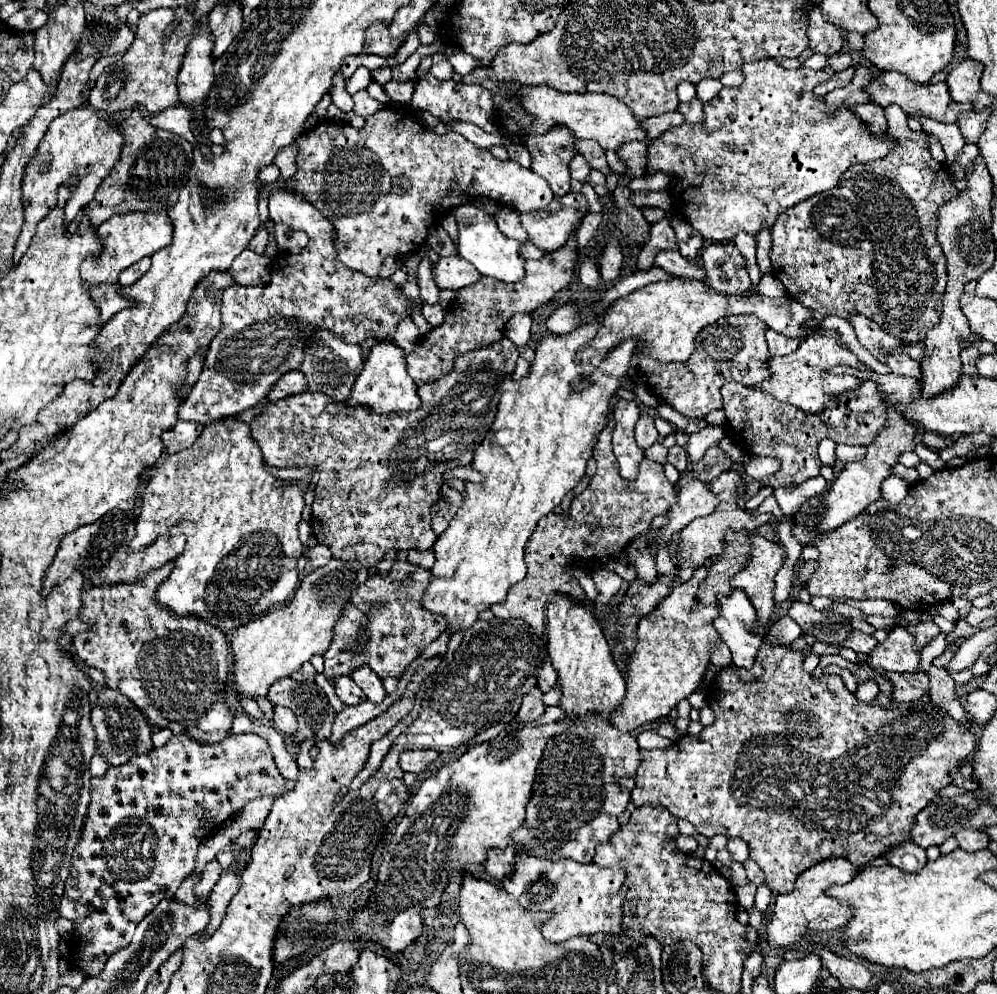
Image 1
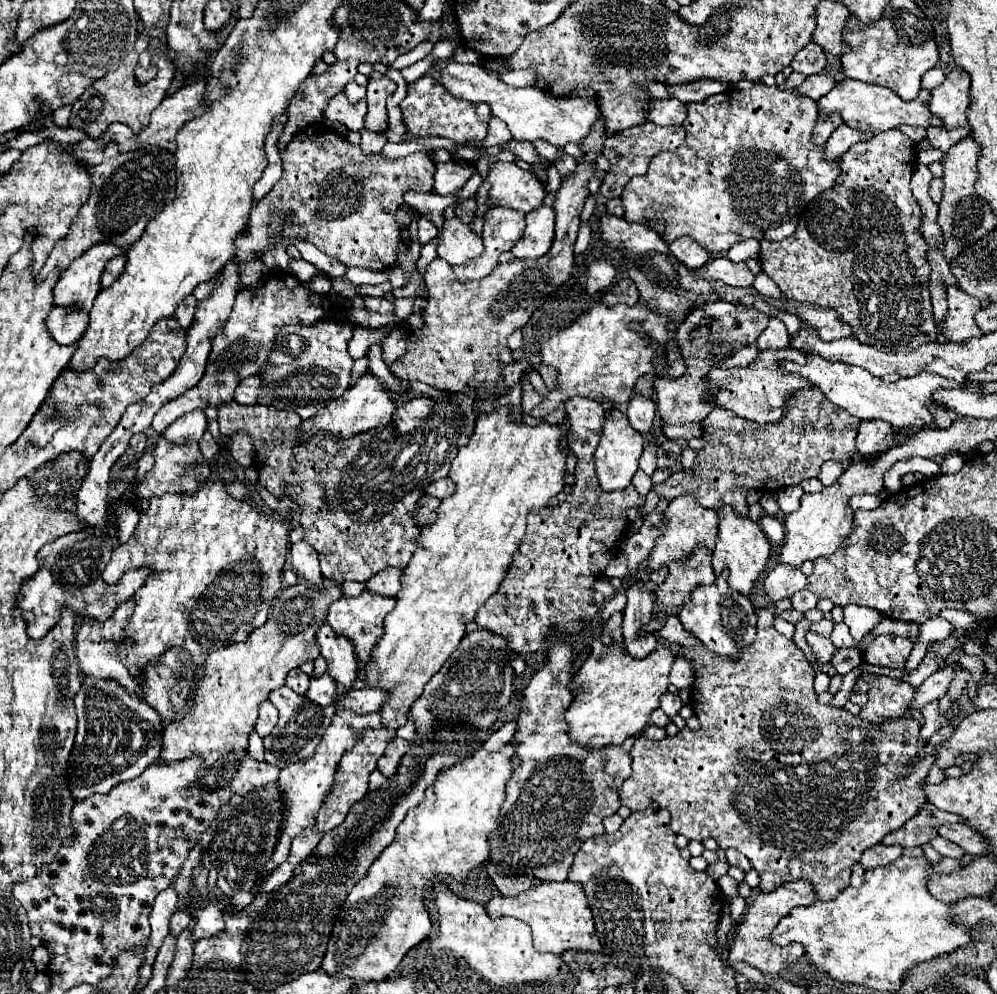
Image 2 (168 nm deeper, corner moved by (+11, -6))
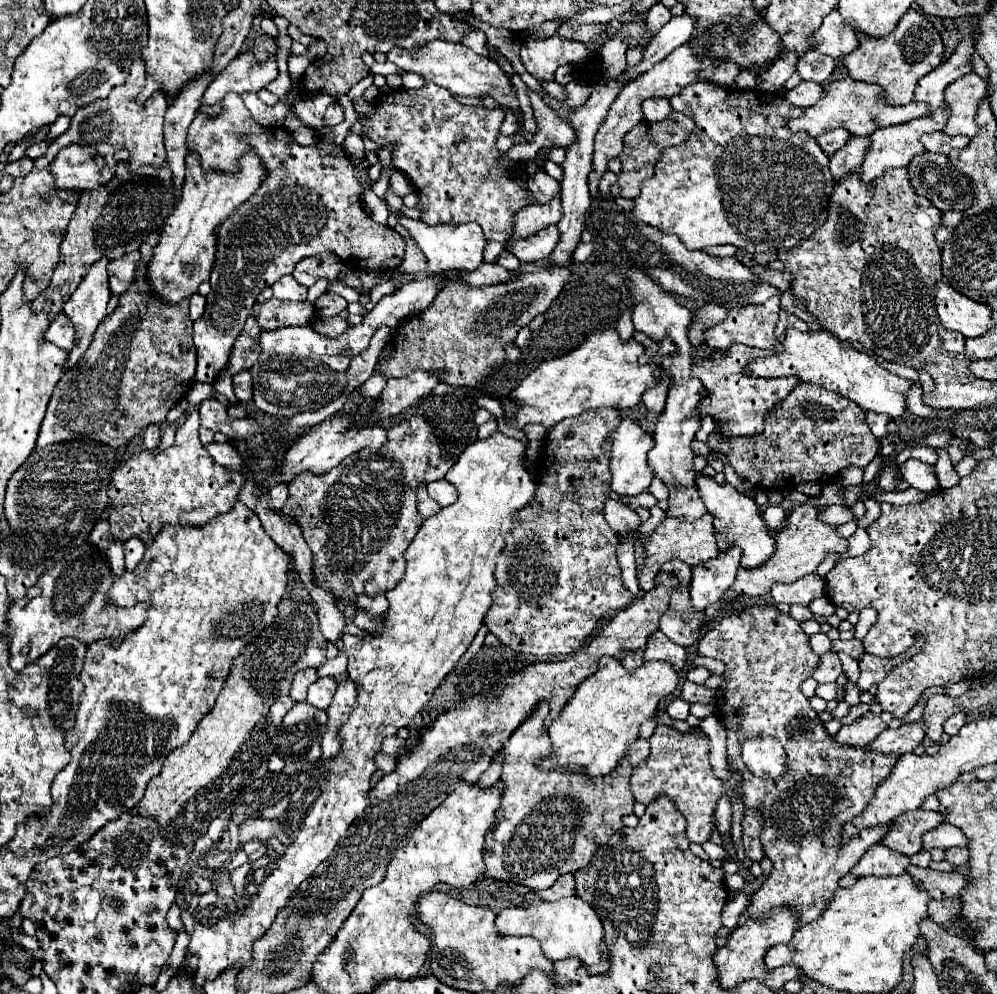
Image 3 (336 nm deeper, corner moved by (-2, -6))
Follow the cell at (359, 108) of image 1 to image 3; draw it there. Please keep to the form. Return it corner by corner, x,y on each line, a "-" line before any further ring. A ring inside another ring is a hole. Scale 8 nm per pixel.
333,104
331,108
327,108
327,112
323,114
323,124
325,126
337,126
341,122
343,122
343,106

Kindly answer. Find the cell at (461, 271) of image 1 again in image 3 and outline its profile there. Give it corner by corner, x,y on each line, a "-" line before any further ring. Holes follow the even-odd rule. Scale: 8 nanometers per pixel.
557,192
547,204
531,204
519,210
519,214
515,214
515,234
511,236
511,240
537,234
539,230
557,224
561,216
563,216
561,192

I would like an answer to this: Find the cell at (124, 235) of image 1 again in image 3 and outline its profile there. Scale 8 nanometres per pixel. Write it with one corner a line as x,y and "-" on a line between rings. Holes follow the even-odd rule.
99,260
95,262
95,266
89,268
87,276
83,278
83,282
77,286
77,290
71,294
71,298
65,302
63,306
63,314
73,322
75,326
75,346
71,348
69,356
67,356
67,362
65,362
65,368
73,368
77,364
77,360
83,356
83,352
89,348
91,340
93,340
93,334
95,334
95,328
103,322
103,318
107,316
107,302
111,298
111,290
109,290
109,282
107,282
107,266
109,260

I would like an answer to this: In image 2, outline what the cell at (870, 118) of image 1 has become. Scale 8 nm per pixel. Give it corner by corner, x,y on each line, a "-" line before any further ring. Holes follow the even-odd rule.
840,124
826,142
826,158
840,158
852,144
870,140
872,134
848,124

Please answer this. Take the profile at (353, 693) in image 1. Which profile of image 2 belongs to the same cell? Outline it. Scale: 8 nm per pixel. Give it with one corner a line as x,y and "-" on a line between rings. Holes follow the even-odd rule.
322,674
320,678
312,678
306,696
320,706
330,706
336,698
336,682
328,674

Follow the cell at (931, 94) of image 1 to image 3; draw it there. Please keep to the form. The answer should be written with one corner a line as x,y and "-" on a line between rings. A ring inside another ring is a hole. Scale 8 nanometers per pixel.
845,78
845,80
827,82
823,86
823,98
817,104
805,108
797,120
789,120
787,126
791,132
803,130
813,138
817,138
823,132
835,130
835,128
845,128
853,136
867,136
877,128
903,124
911,118
919,118
923,114
927,114
927,106
923,106
921,102
911,102
907,106
891,106
883,100
879,86
869,86
865,82
855,82
851,78

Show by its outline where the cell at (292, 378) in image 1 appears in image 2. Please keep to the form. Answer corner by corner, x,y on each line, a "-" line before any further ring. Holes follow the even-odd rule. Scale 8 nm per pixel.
260,376
248,378
248,380
242,382
242,386
238,388
236,402
240,402
240,404
256,404
256,402
258,402
260,388
262,388
262,380
260,380

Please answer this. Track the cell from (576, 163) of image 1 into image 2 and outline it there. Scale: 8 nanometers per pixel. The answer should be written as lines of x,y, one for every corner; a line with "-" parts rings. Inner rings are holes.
550,164
550,166
548,166
548,182
546,182
546,190
548,190
548,192
556,192
556,190
560,188
560,184
562,184
560,172
558,172
558,168
556,168
554,164

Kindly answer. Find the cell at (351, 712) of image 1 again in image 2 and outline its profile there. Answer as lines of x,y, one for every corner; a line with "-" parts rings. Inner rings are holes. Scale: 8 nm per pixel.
366,688
366,690
348,690
338,702
336,702
336,712
338,710
352,710
358,716
378,712
380,706
386,702
388,694
386,690
380,688

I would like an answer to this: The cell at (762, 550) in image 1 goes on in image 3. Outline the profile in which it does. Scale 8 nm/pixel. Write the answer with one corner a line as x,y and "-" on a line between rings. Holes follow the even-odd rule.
699,476
695,480
695,486
699,490
701,500
705,502
707,512
713,516
713,528
715,528
715,538
717,538
719,548
737,544
743,550
741,566
747,566
747,568
761,566
767,558
771,558
771,554
775,552
775,542
773,542
771,534
767,532
767,526
757,510
755,500
737,492
735,486
731,486
727,482
717,484
711,476

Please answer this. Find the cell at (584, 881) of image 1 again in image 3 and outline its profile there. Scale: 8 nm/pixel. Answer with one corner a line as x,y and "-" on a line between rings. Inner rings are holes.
577,896
563,898
559,902
545,902
537,900
527,908
507,908
501,910
495,926
499,936
533,936
541,942
543,954
547,960
557,962
565,958
579,958
587,968
589,974
601,974
609,968
609,958
601,952
603,942
603,924
595,910
579,900

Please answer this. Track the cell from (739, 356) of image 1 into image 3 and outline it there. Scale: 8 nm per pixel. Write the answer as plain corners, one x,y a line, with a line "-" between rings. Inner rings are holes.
775,294
765,304
747,304
729,312
727,320
705,332
707,352
719,352
735,342
771,348
775,344
775,324
781,296

